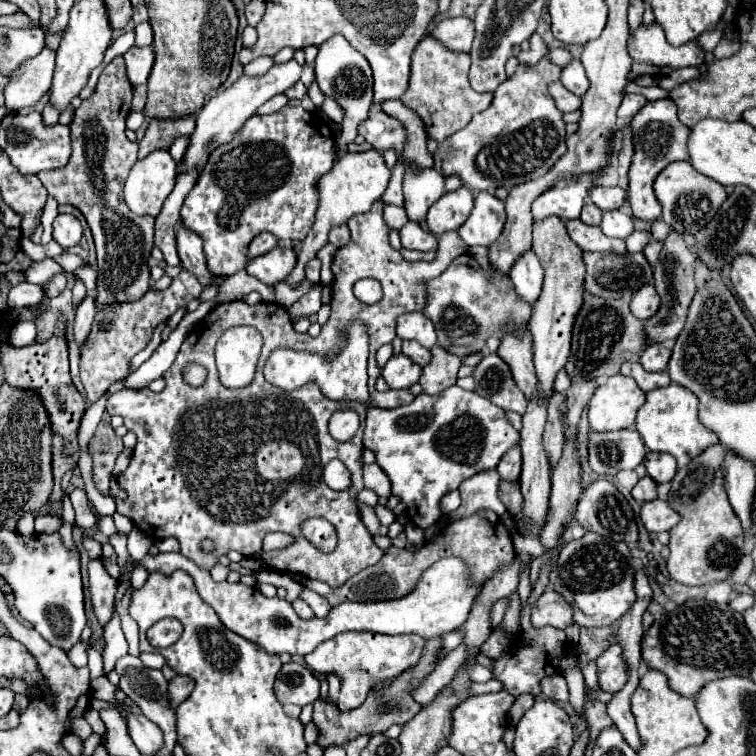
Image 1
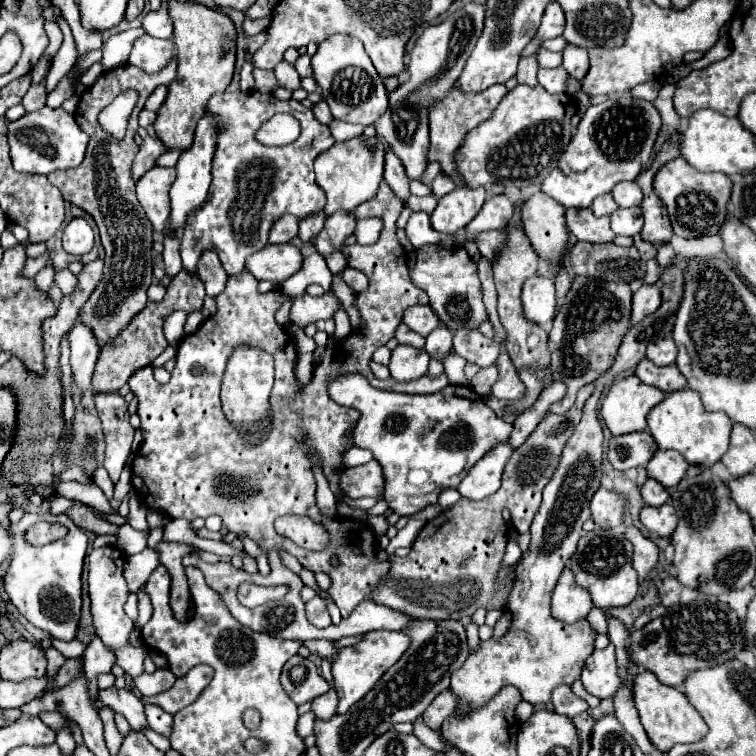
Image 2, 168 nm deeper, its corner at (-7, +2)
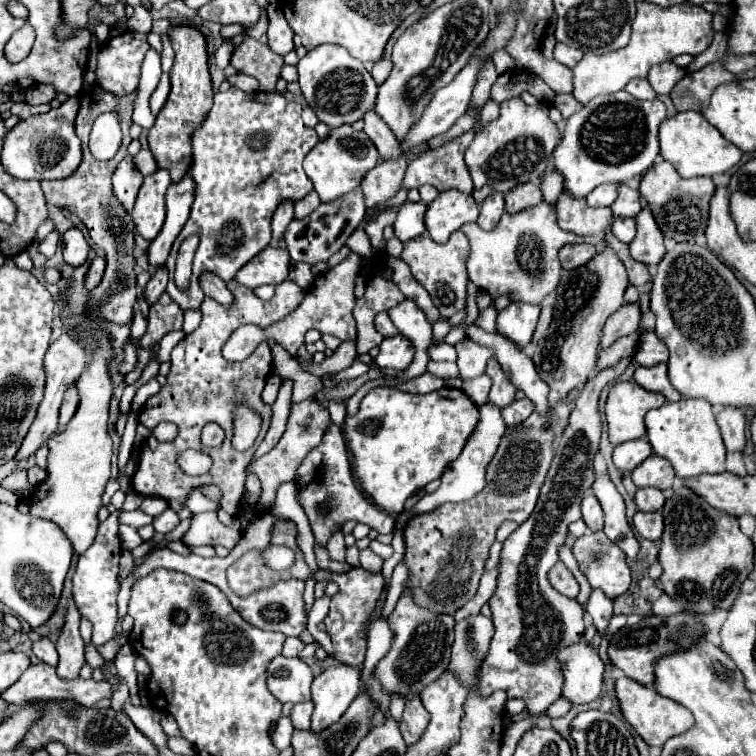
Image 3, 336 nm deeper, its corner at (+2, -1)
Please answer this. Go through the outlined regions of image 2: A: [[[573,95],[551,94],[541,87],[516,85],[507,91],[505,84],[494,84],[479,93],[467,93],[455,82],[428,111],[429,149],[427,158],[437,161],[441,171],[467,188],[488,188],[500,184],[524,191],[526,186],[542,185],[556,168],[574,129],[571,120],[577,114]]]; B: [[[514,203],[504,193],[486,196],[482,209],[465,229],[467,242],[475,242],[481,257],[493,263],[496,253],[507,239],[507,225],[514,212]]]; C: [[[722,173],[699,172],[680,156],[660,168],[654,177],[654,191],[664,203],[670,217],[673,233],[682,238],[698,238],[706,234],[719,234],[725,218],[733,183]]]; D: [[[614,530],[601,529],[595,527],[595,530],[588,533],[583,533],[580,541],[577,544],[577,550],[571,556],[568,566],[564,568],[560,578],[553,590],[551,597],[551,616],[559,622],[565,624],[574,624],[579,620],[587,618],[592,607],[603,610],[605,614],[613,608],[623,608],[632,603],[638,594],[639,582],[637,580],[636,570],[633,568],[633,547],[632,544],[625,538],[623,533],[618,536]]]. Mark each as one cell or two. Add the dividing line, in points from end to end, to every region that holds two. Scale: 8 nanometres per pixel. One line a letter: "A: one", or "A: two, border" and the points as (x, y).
A: two, border (507, 91), (493, 112), (470, 130), (455, 149), (454, 171), (461, 183)
B: two, border (505, 228), (482, 231), (474, 239), (475, 241)
C: one
D: two, border (569, 566), (573, 579), (588, 593), (593, 606)

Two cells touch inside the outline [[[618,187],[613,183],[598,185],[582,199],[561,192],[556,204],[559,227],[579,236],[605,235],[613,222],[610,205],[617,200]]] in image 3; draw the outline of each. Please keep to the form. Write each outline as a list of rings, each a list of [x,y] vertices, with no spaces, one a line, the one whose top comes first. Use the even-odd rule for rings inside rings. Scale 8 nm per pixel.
[[[605,183],[590,191],[586,201],[591,207],[610,207],[617,200],[619,185]]]
[[[561,192],[556,204],[558,224],[564,231],[570,231],[579,236],[603,236],[607,227],[613,222],[610,207],[591,207],[586,198],[572,198],[571,194]]]

